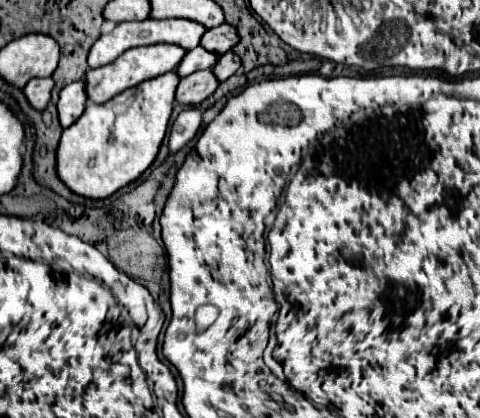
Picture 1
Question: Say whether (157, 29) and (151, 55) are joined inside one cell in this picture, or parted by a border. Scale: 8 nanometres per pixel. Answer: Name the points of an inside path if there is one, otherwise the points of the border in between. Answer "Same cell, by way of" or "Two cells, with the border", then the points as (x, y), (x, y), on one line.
Two cells, with the border (98, 68), (113, 62), (113, 60), (121, 57), (121, 54), (124, 54), (127, 50), (141, 46), (167, 43), (181, 46), (186, 51)

